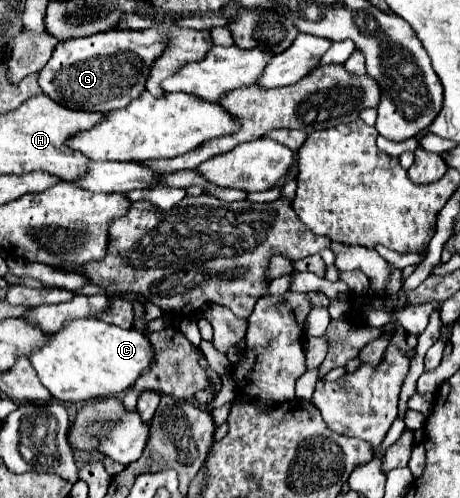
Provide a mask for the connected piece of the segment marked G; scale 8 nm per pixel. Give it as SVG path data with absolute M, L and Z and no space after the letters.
M154 26L148 30L110 30L86 38L58 42L52 58L42 68L38 84L46 96L72 110L110 112L126 108L146 90L150 66L166 50L166 28Z

